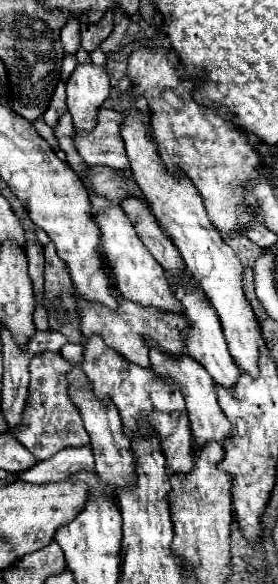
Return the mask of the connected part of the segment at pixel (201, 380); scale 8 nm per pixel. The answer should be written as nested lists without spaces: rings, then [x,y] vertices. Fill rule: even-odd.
[[[155,347],[149,351],[149,357],[151,357],[151,367],[153,367],[153,371],[157,371],[157,375],[173,377],[173,381],[179,385],[183,399],[187,403],[187,413],[189,413],[189,421],[191,421],[191,431],[195,435],[195,443],[205,443],[207,439],[223,441],[231,431],[231,423],[227,421],[227,417],[221,413],[221,409],[217,405],[217,395],[213,391],[215,383],[213,383],[211,375],[205,371],[205,367],[185,353],[171,355],[171,353],[163,353]]]

